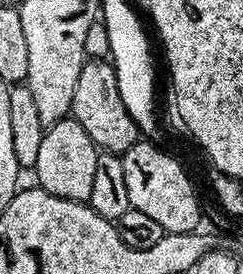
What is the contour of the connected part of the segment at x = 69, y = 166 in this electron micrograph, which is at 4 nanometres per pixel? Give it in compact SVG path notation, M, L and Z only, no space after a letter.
M65 117L60 119L60 123L46 129L32 170L33 176L38 176L37 184L44 191L60 199L89 202L99 152L92 143L92 139L88 139L88 131L84 131L84 127L80 127L80 123L76 123L73 117Z

